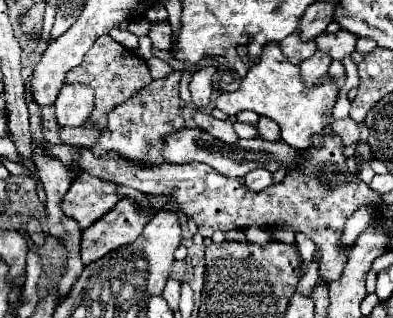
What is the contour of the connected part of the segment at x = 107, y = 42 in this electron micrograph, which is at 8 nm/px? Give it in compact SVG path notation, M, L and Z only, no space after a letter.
M108 34L100 36L94 46L86 52L84 56L84 62L70 70L68 76L66 76L66 82L82 82L82 84L88 84L92 86L94 90L94 96L96 96L96 106L94 106L94 114L92 118L80 126L80 128L60 128L60 136L66 144L70 146L82 146L82 148L92 148L98 140L98 136L106 130L108 126L108 112L126 102L126 98L130 98L132 94L136 94L140 88L148 86L152 82L152 74L146 66L146 62L142 58L138 58L136 54L132 54L128 48L120 46L118 42L114 42Z

